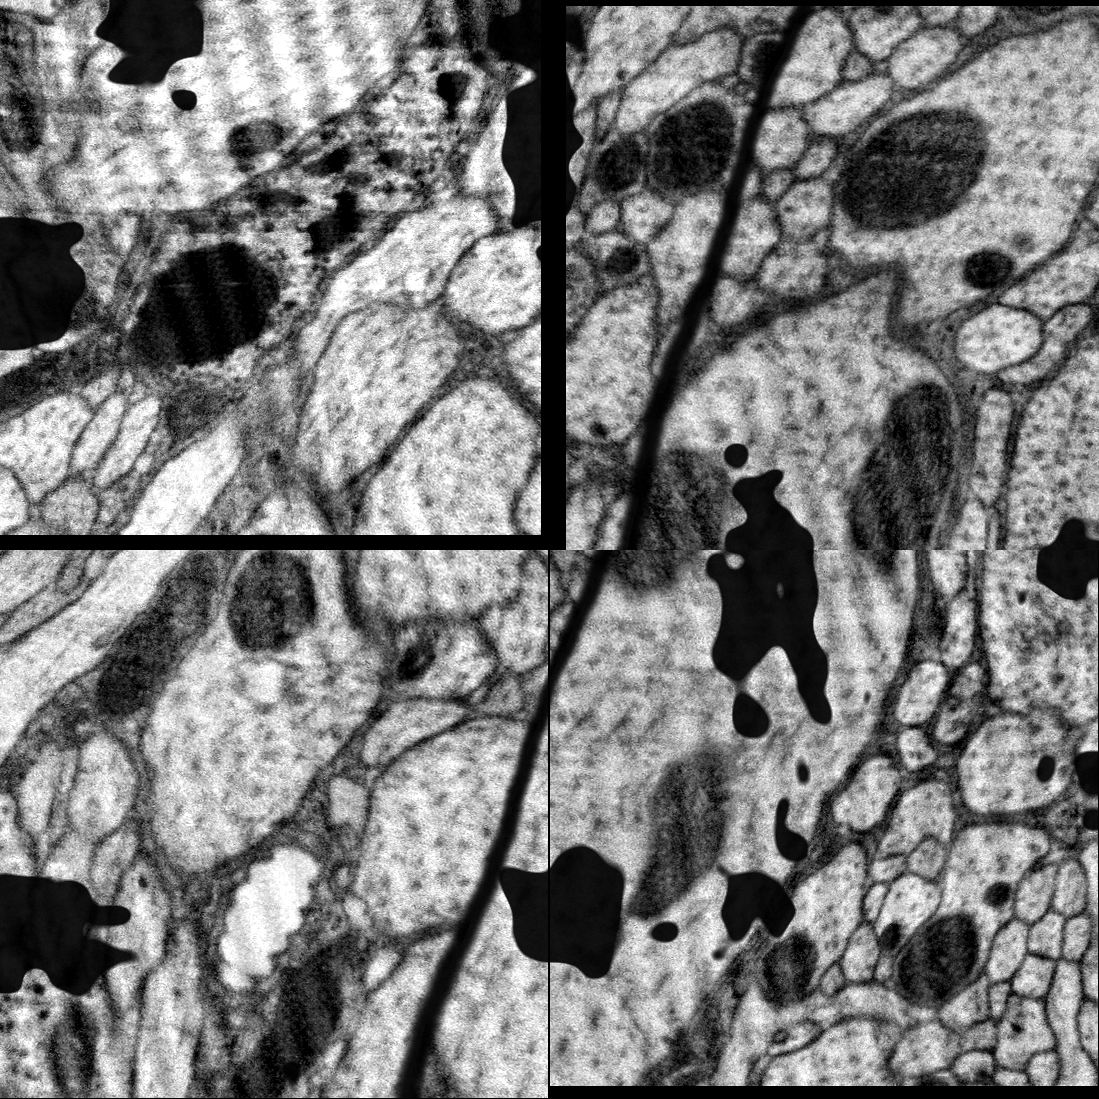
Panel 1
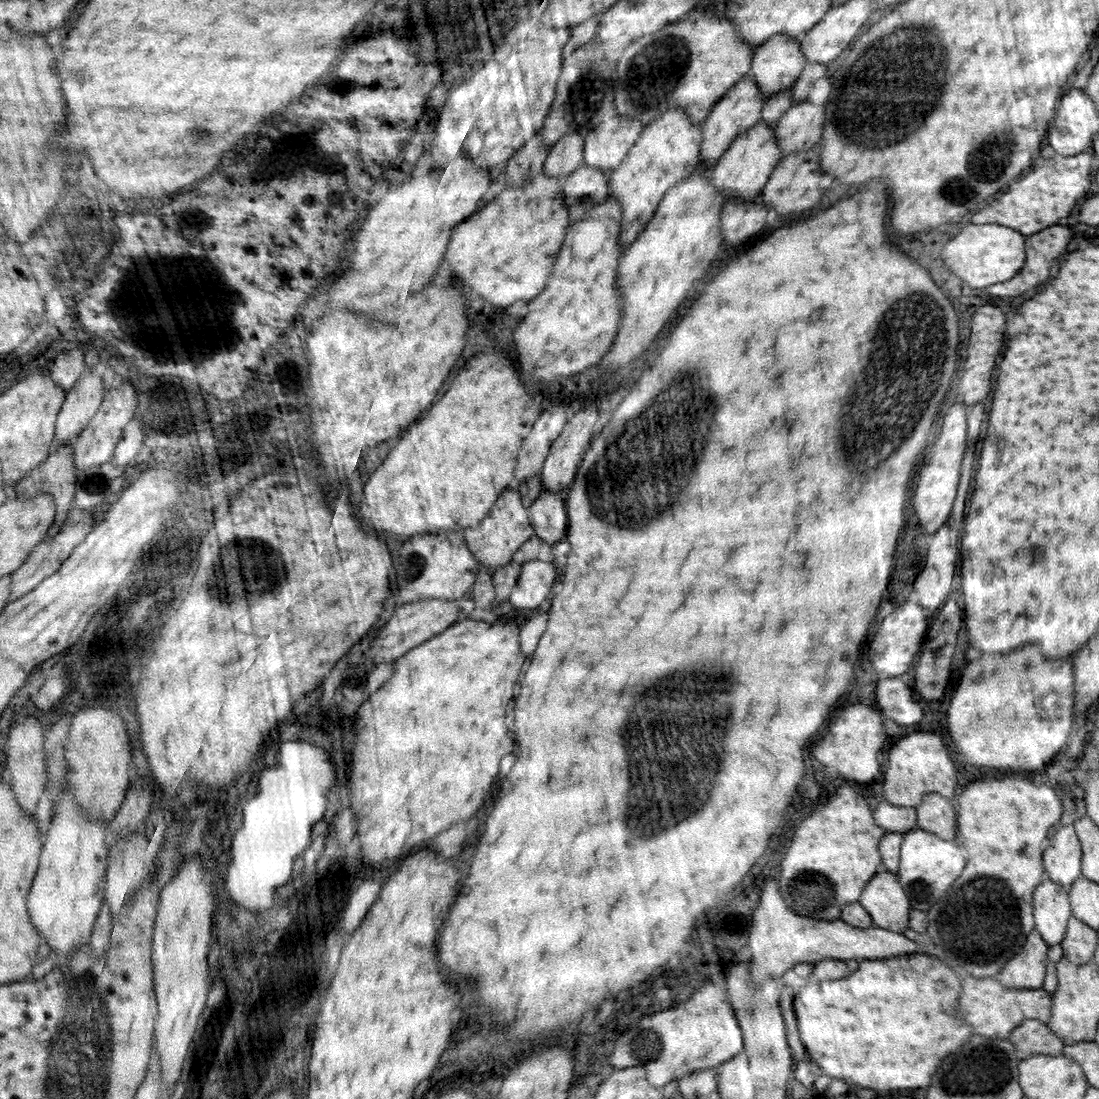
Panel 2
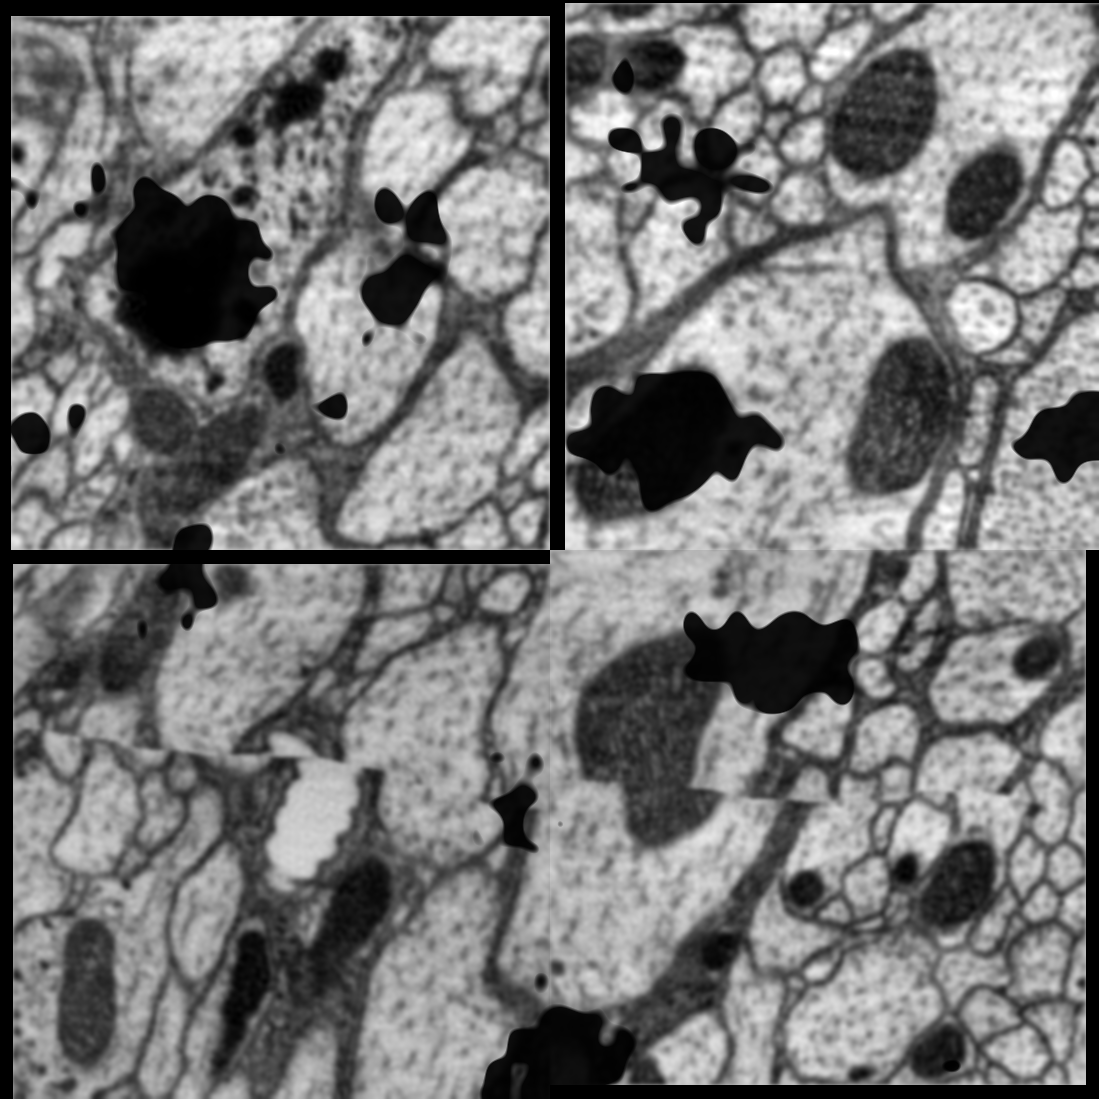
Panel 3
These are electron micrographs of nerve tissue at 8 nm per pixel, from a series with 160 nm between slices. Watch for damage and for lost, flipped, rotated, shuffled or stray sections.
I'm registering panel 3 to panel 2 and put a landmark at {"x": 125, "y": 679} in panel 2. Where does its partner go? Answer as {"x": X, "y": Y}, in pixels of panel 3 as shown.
{"x": 120, "y": 694}

